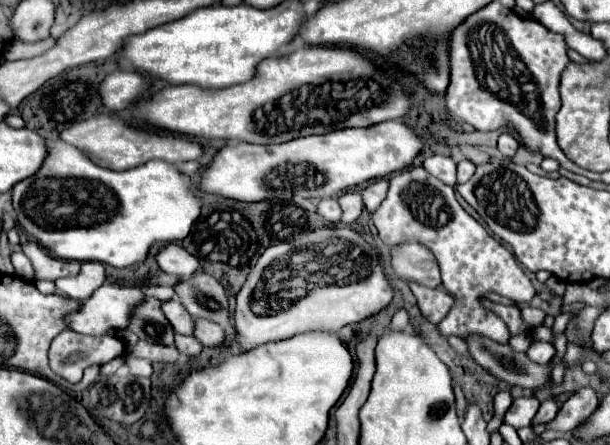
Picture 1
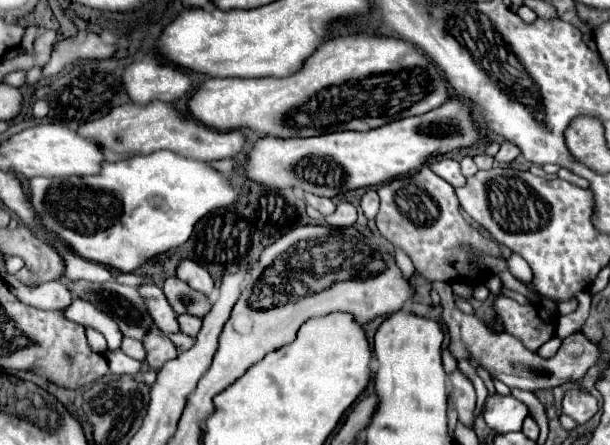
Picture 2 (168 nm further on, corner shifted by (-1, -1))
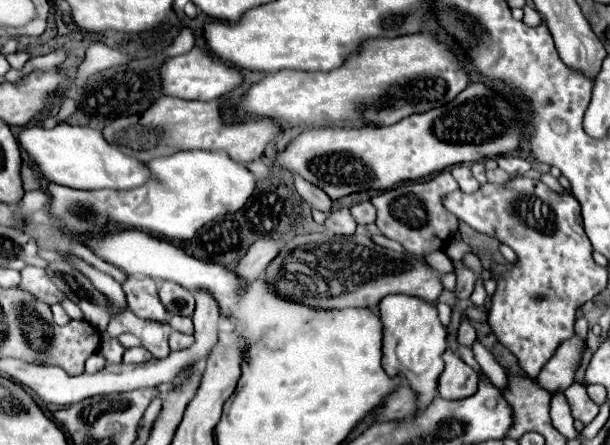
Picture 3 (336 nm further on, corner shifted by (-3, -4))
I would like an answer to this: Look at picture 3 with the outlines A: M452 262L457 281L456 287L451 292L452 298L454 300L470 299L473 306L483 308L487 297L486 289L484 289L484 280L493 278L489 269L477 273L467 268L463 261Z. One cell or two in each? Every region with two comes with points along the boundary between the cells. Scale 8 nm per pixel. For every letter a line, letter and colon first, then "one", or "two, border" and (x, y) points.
A: two, border (483, 281), (480, 278), (473, 285), (469, 298)

